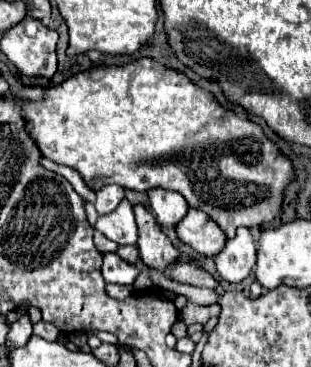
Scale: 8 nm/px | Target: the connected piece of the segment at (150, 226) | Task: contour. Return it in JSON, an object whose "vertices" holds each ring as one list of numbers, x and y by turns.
{"vertices":[[135,204,133,214,135,214,137,226,139,226,137,248,139,248,141,260,149,268,155,268,155,270,163,270,167,264,179,260,181,254,173,248,169,238,163,234,163,230,155,222,155,216,151,214,151,210,143,204]]}

